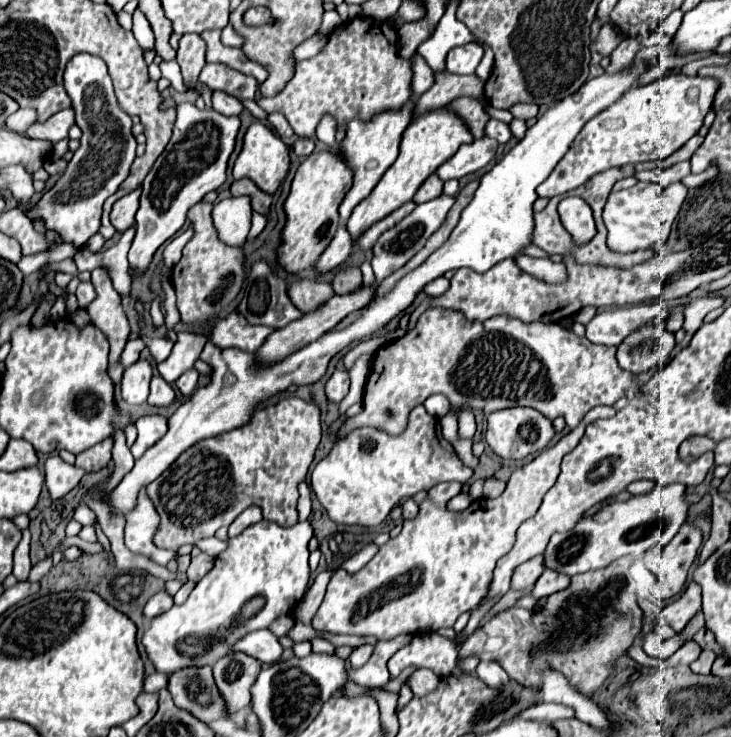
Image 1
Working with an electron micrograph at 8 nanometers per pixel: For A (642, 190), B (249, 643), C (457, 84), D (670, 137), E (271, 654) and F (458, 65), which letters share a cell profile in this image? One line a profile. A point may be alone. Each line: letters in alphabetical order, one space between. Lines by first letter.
A
B E
C
D
F

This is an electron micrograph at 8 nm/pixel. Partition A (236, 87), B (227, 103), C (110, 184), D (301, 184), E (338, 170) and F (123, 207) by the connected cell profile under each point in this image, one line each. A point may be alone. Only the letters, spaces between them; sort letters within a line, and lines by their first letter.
A
B
C
D E
F

